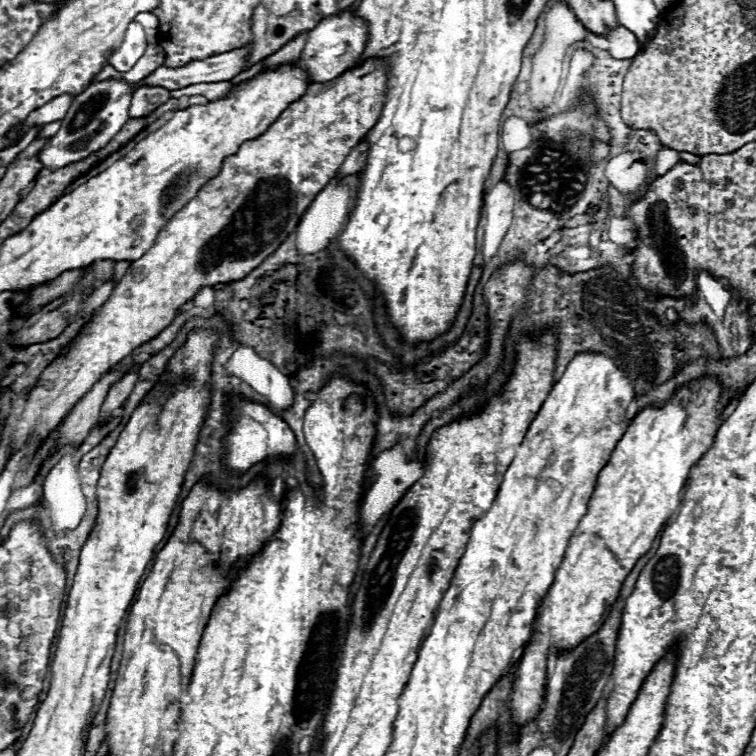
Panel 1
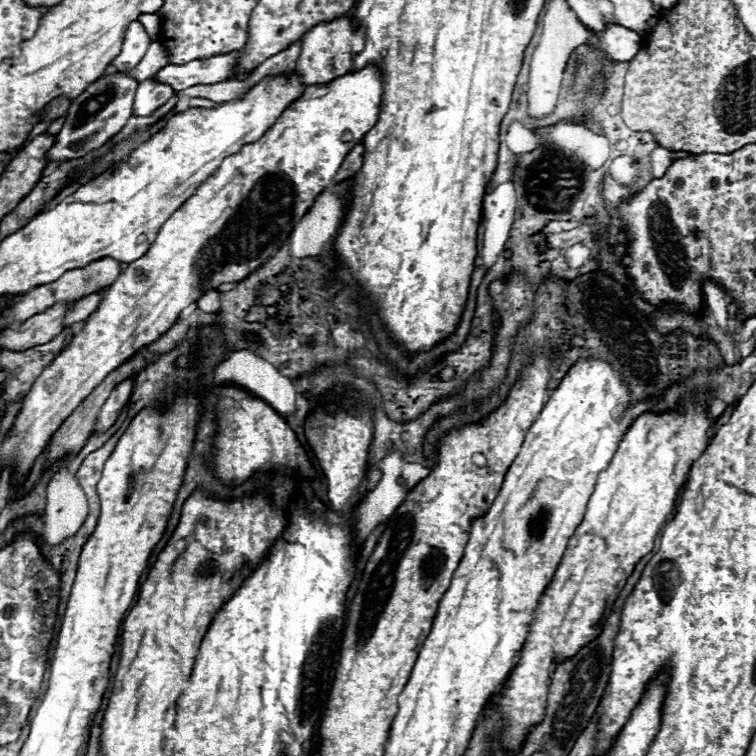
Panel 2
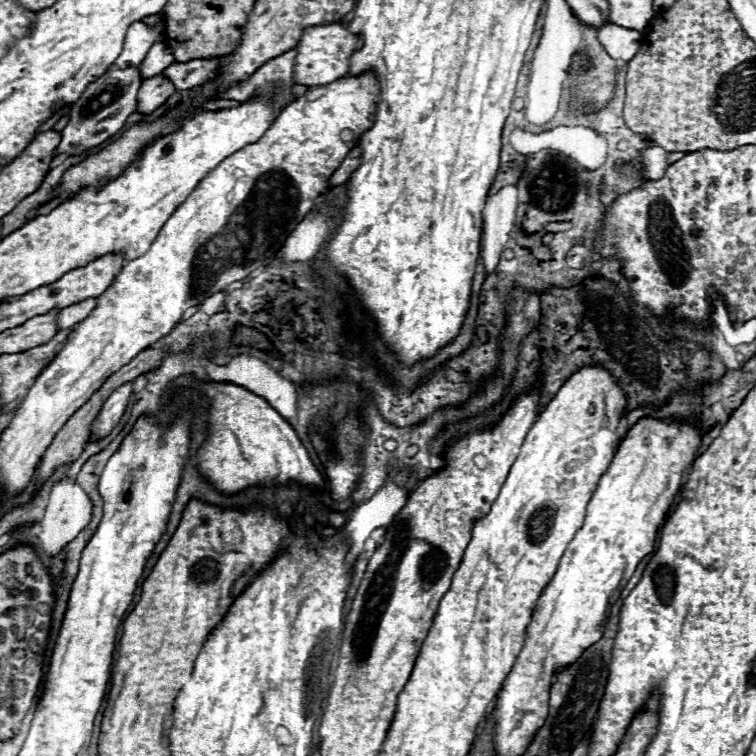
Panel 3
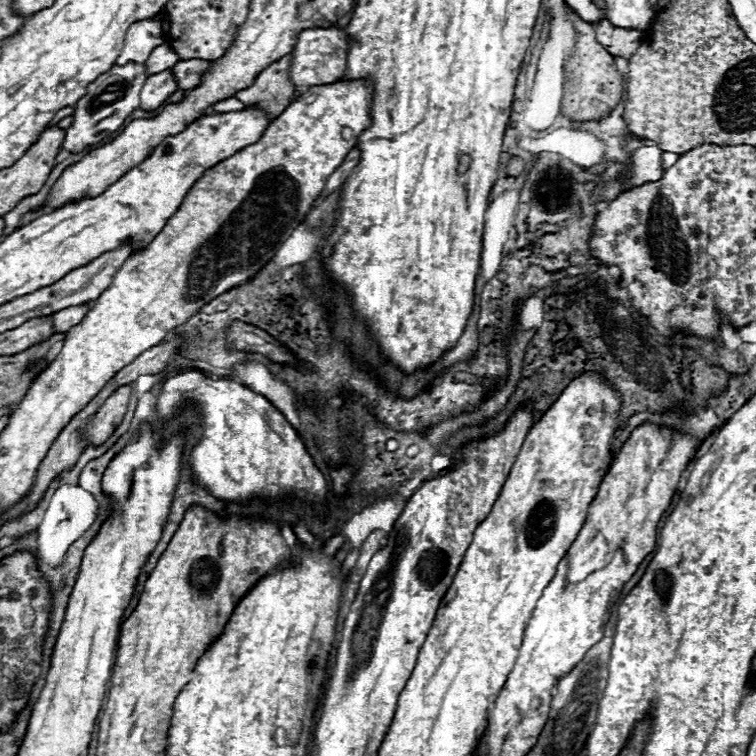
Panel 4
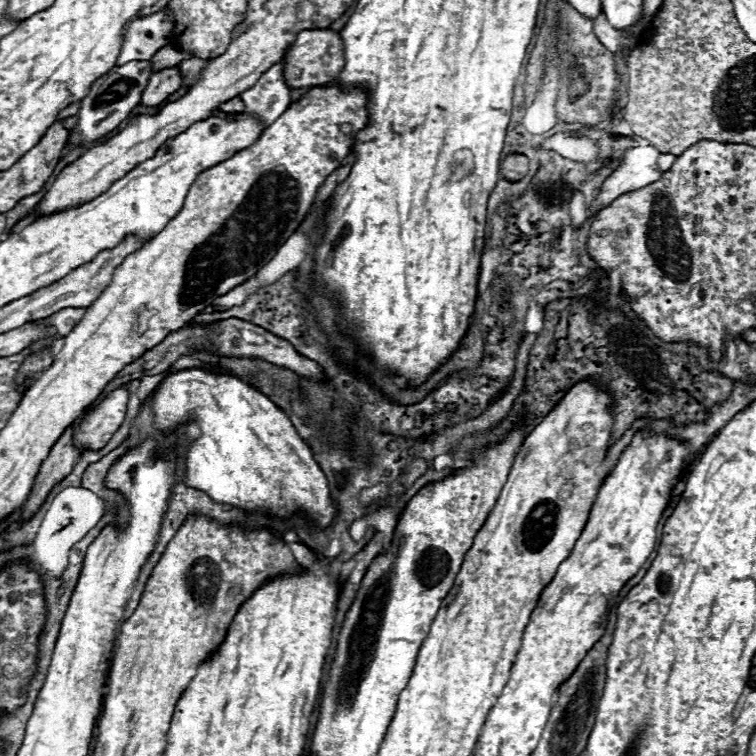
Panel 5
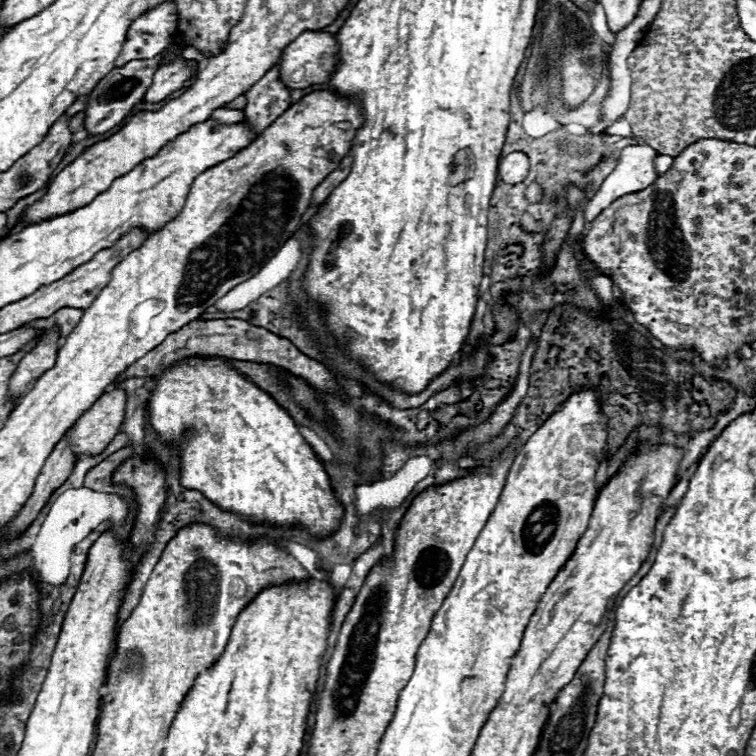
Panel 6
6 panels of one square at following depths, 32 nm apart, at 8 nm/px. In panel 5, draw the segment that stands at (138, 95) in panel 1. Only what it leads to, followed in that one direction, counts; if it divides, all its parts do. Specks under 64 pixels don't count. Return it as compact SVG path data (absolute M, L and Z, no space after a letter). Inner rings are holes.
M178 64L164 68L160 72L154 72L154 76L150 78L150 84L142 92L142 104L144 106L158 106L172 92L176 92L180 88L182 88L182 76L180 76Z

